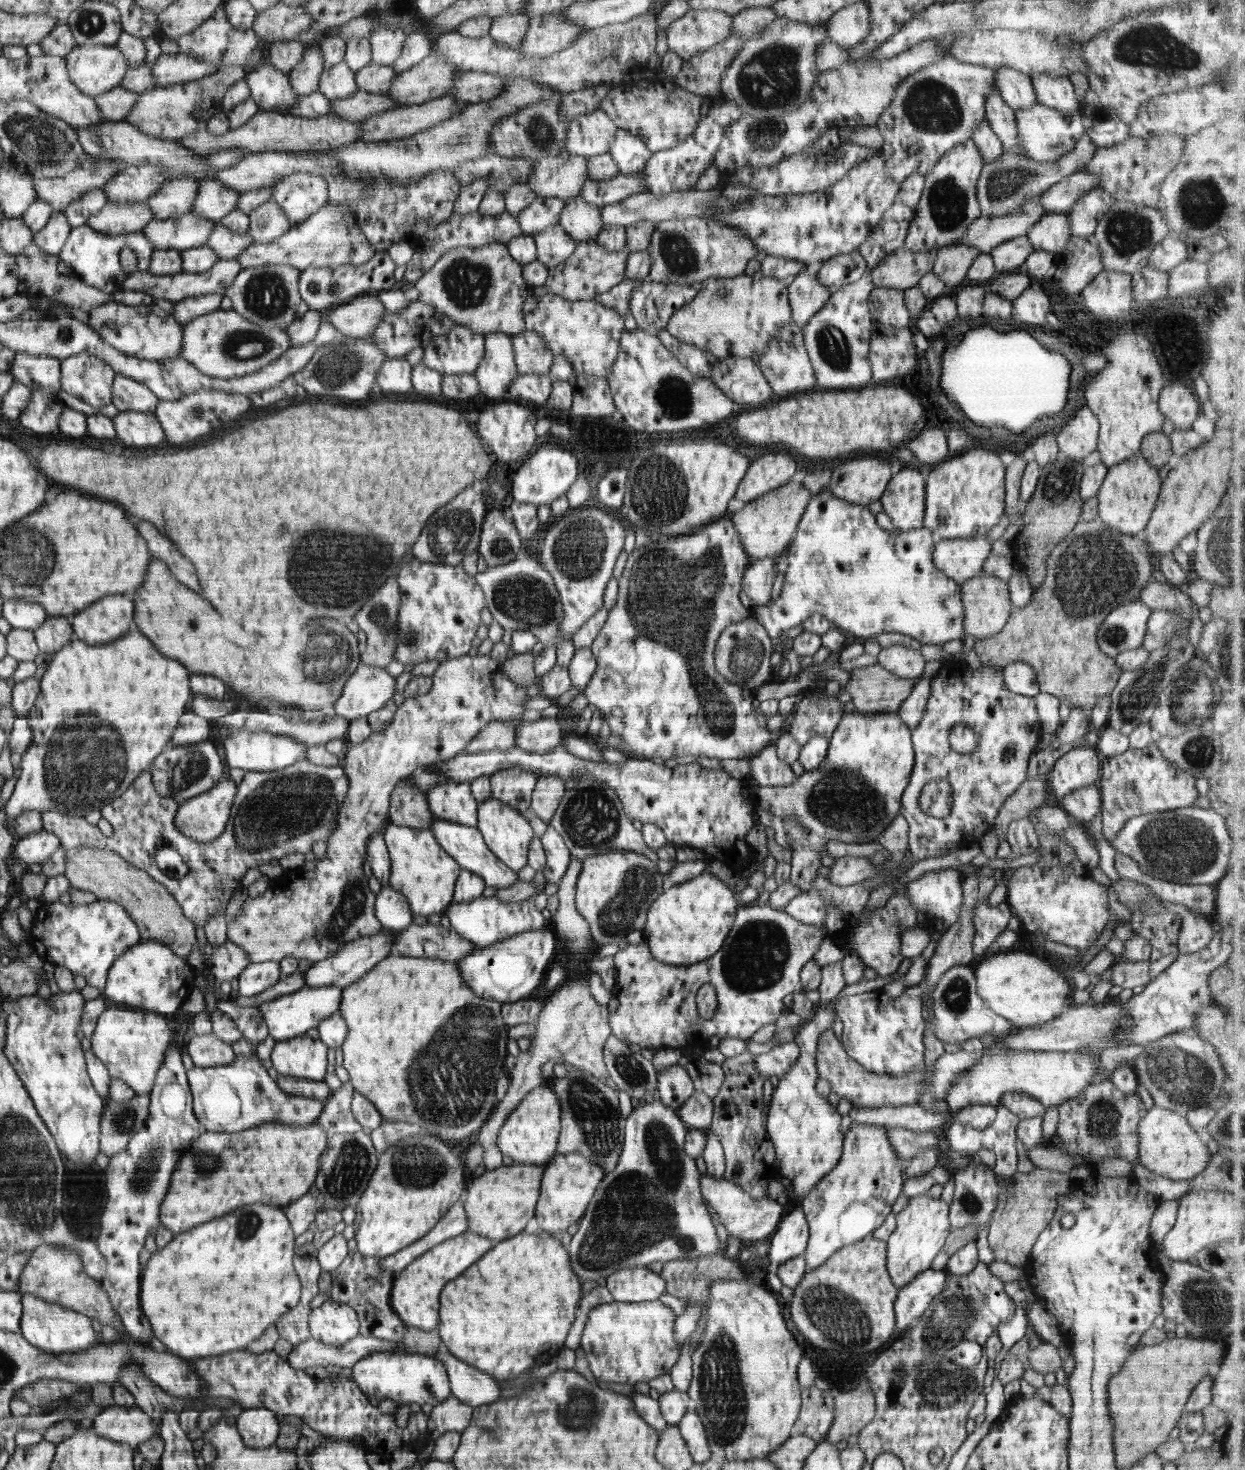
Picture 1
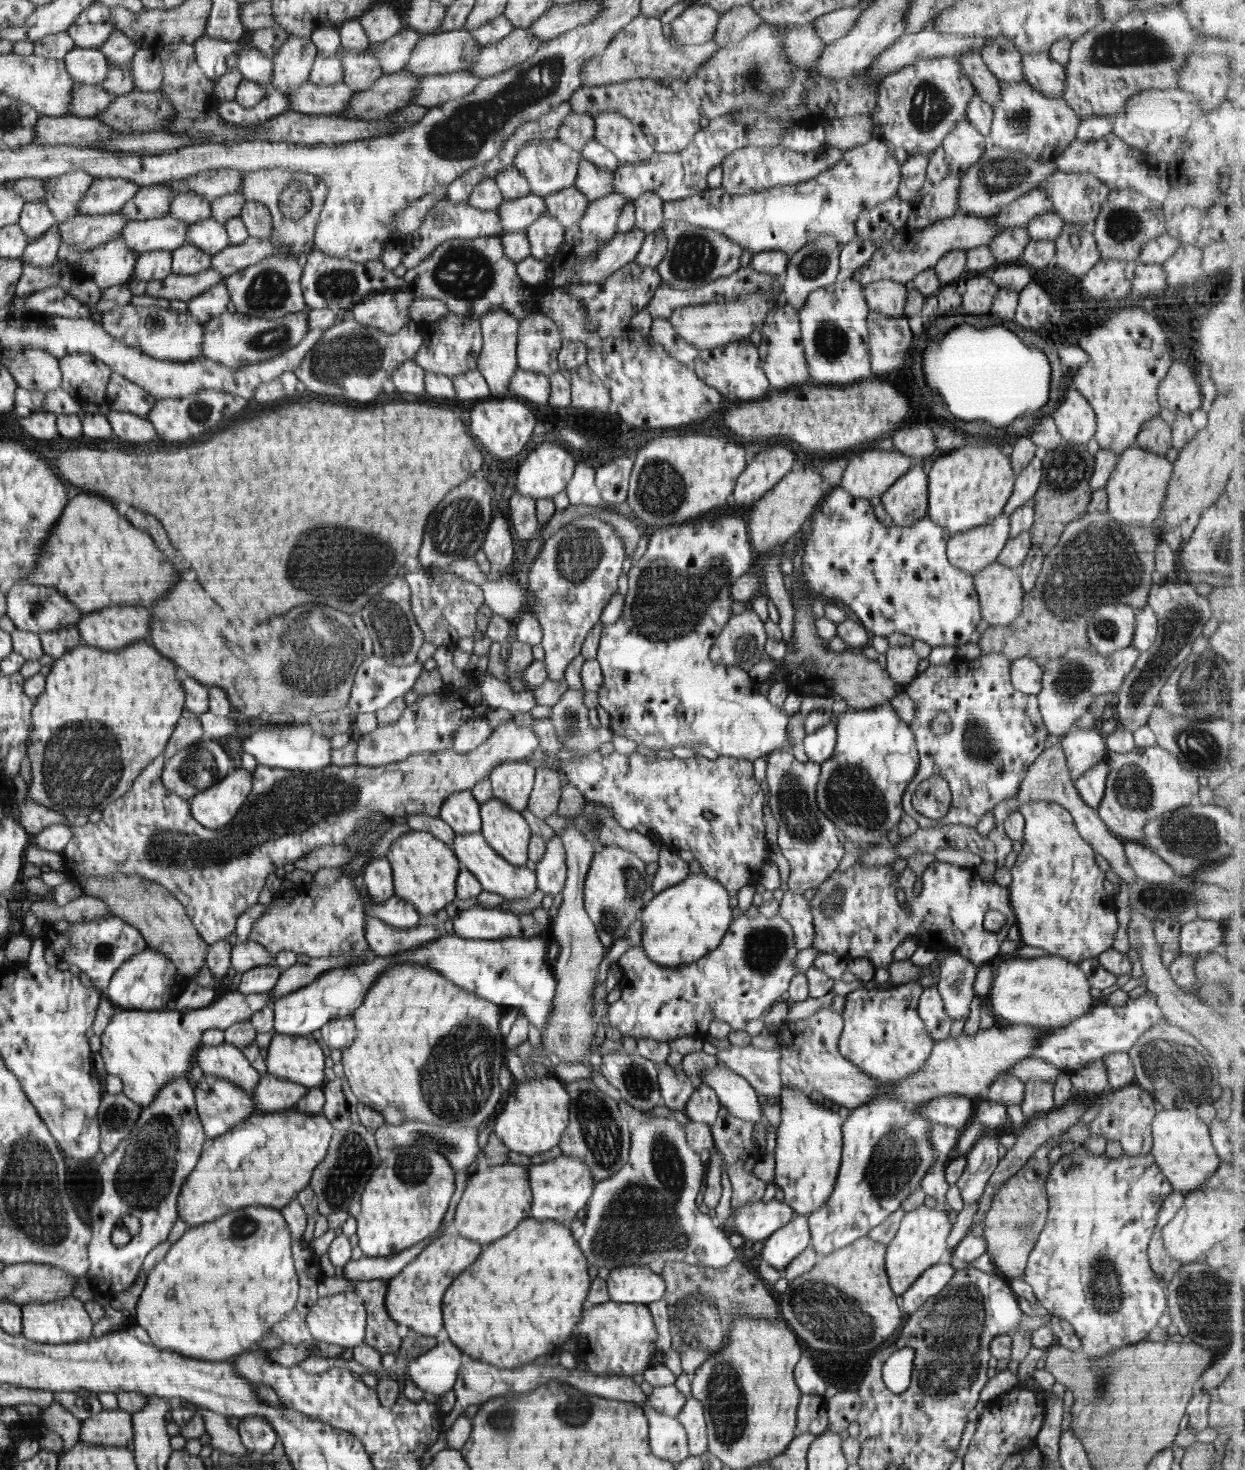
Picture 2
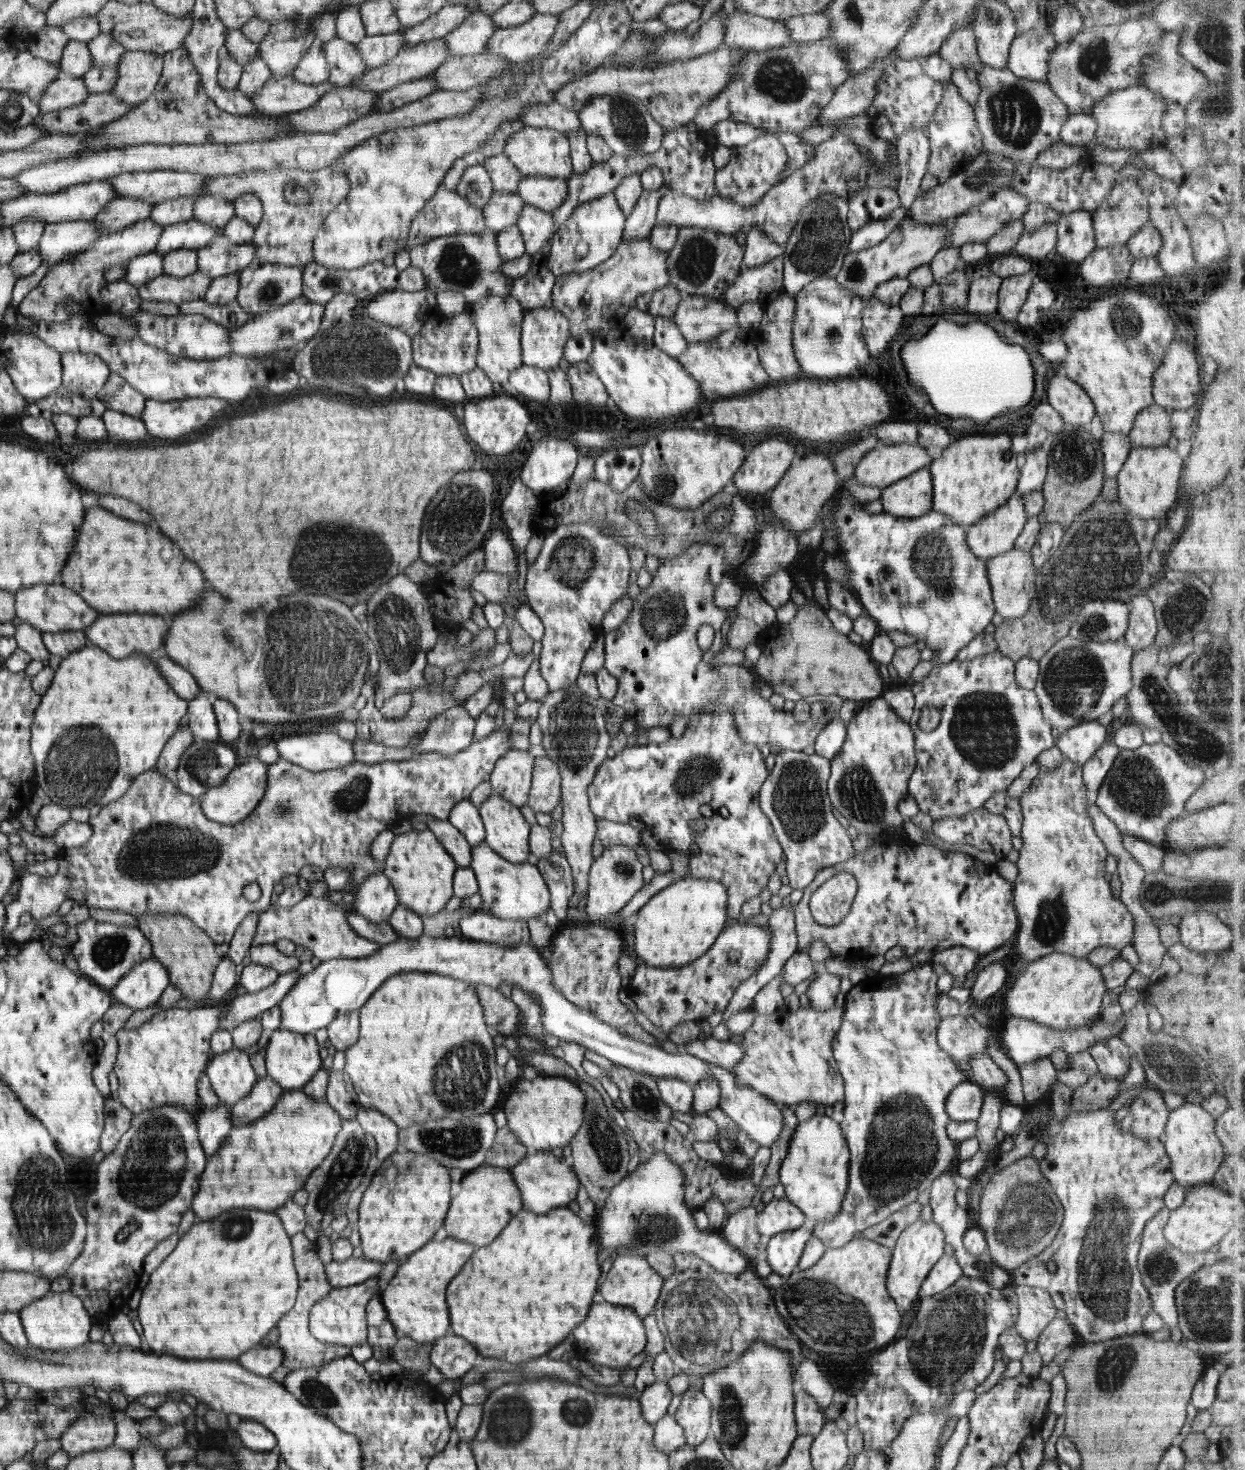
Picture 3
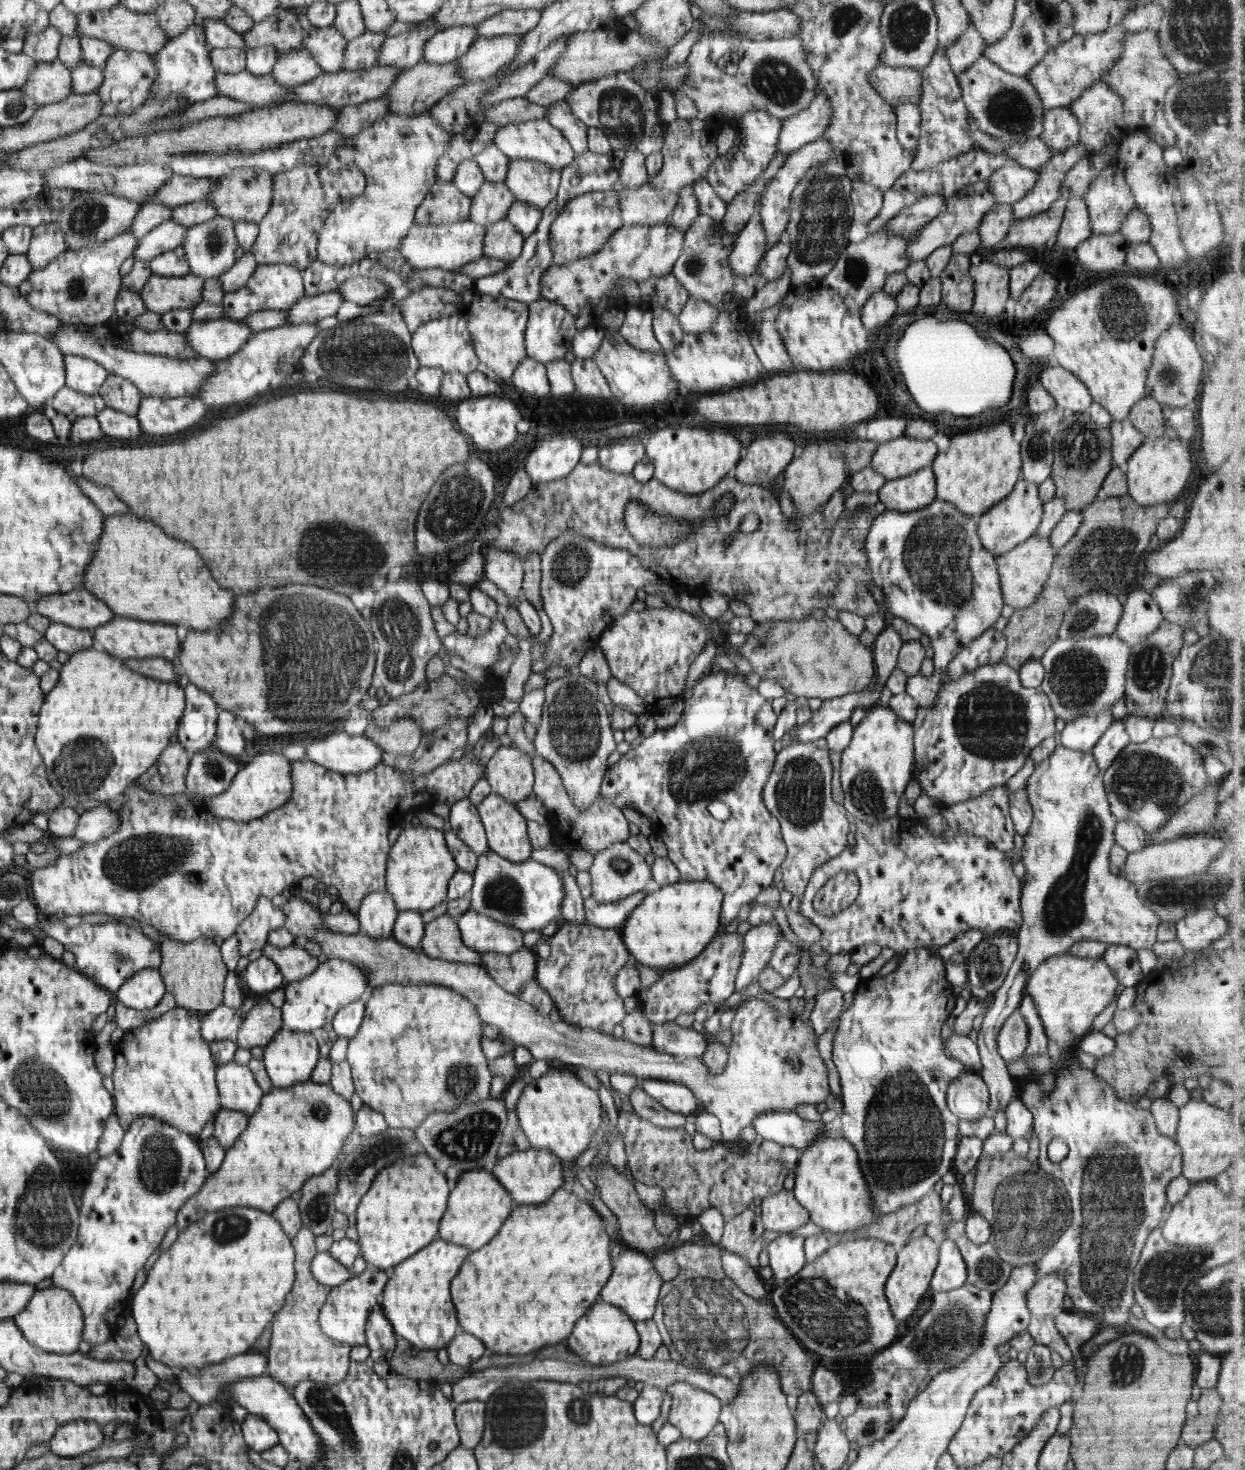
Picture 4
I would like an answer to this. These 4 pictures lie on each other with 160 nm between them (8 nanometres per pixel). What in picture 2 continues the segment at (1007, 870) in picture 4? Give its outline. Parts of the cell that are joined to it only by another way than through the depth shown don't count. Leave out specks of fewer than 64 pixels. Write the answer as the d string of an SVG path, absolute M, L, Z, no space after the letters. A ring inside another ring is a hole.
M938 860L928 865L920 876L914 874L908 866L901 875L896 876L892 865L866 867L866 865L856 864L844 873L836 870L816 889L817 892L810 901L810 912L814 917L814 923L812 923L814 924L814 943L810 947L821 950L822 953L837 955L846 962L850 962L850 958L869 958L875 969L888 968L894 961L893 954L896 947L908 939L920 940L922 945L927 945L936 952L957 950L972 964L982 967L1000 956L1000 946L1007 939L1009 929L1017 925L1016 915L1010 903L1009 888L999 886L994 881L983 882L979 874L972 869L960 868ZM836 889L844 889L846 893L842 900L842 910L826 920L820 907L824 899ZM898 892L904 892L904 902L902 898L898 898ZM902 904L908 906L908 909L904 910ZM988 910L995 910L1006 916L1006 924L997 933L984 929L984 915Z

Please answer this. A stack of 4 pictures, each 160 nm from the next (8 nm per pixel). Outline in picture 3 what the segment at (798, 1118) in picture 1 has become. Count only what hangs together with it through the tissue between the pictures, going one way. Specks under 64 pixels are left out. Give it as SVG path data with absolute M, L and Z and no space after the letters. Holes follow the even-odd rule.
M816 1113L810 1119L799 1122L779 1170L779 1182L784 1187L785 1198L793 1202L808 1218L826 1222L840 1211L848 1188L850 1153L841 1124L832 1117Z

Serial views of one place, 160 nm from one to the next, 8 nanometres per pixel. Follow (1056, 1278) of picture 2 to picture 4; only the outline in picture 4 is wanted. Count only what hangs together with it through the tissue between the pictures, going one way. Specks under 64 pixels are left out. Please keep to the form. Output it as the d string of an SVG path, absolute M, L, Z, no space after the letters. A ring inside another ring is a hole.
M1073 1047L1066 1050L1066 1054L1065 1064L1055 1074L1055 1087L1048 1097L1043 1097L1038 1079L1032 1077L1019 1093L1024 1106L1033 1114L1033 1132L1040 1141L1037 1163L1043 1171L1063 1182L1072 1209L1069 1227L1035 1261L1035 1269L1038 1279L1061 1274L1073 1312L1097 1316L1102 1328L1124 1326L1135 1303L1134 1271L1150 1231L1164 1218L1168 1185L1182 1172L1182 1151L1174 1138L1159 1132L1149 1110L1136 1109L1134 1103L1120 1100L1106 1080L1096 1077L1092 1070L1082 1069ZM1054 1138L1066 1142L1070 1148L1062 1162L1050 1162L1048 1158L1048 1144Z

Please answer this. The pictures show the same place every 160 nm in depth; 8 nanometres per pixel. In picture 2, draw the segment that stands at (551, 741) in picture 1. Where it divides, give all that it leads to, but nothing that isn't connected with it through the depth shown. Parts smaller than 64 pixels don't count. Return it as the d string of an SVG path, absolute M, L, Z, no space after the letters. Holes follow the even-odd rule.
M509 722L494 727L486 742L466 753L456 753L452 748L447 748L438 752L422 752L386 766L330 764L315 771L258 765L252 772L253 790L237 816L228 825L216 830L202 826L192 817L190 799L166 789L161 779L166 758L160 756L145 768L124 796L102 810L100 821L88 821L82 826L74 824L72 818L66 821L65 825L69 826L73 835L61 855L65 867L72 866L92 878L100 876L112 880L118 874L138 875L164 886L180 900L193 926L200 932L202 939L211 945L216 941L227 940L235 932L238 917L246 909L258 904L267 877L279 868L292 868L297 860L306 857L317 846L340 845L348 841L377 812L390 817L404 817L412 813L438 817L442 803L449 794L471 790L478 781L488 777L493 768L504 763L505 759L516 761L532 756L538 744L540 740L532 727Z

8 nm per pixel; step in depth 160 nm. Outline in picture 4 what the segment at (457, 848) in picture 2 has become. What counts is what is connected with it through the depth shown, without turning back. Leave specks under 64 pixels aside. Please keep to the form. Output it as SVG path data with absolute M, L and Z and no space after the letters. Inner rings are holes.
M488 849L477 858L470 909L525 934L541 932L552 921L561 923L560 909L564 894L566 887L554 868L531 859L512 863Z

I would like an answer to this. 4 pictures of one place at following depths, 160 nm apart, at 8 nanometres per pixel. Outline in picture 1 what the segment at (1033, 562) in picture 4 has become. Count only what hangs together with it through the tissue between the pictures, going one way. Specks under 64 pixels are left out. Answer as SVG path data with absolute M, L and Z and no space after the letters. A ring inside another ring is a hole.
M981 572L974 578L969 578L963 582L961 591L965 616L964 634L974 636L976 639L988 638L1004 628L1014 609L1010 600L1007 581Z

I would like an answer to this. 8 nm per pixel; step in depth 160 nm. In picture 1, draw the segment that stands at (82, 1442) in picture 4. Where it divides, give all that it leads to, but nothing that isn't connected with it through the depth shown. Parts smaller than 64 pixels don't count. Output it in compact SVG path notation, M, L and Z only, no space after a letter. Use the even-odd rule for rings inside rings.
M112 1405L94 1419L93 1428L104 1438L114 1442L125 1442L137 1448L138 1445L155 1437L158 1428L144 1410L133 1406L125 1408Z

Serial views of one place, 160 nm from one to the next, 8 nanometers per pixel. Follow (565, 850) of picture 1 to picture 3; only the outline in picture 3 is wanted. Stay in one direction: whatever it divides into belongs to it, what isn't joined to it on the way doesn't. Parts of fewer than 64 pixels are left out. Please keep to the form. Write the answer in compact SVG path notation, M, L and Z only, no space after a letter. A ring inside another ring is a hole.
M553 850L548 857L540 857L536 866L550 890L551 908L558 920L562 921L567 917L566 910L570 906L570 899L575 895L570 864L565 855Z

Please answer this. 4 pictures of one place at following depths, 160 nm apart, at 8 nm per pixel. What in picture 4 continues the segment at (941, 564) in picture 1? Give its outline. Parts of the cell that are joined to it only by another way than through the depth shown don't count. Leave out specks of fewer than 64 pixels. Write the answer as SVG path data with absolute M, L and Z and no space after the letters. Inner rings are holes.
M1019 479L1008 496L1005 496L1004 499L977 518L977 533L982 546L995 558L1035 536L1035 530L1042 518L1044 504L1038 496L1038 489L1039 484Z

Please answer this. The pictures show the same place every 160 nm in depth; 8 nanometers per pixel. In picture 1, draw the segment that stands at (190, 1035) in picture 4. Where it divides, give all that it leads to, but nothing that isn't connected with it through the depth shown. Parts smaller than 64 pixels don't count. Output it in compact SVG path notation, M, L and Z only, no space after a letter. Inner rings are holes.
M299 970L293 972L292 974L281 975L280 980L276 985L271 986L269 989L265 990L265 993L261 993L260 995L256 995L254 997L244 997L239 996L234 1000L234 1004L236 1006L242 1007L257 1007L265 1005L267 1002L273 1001L278 997L282 997L284 995L293 994L297 990L306 987L305 976ZM106 1009L90 1037L91 1051L104 1063L111 1078L120 1079L137 1095L148 1095L173 1042L178 1041L178 1032L168 1024L166 1014Z

